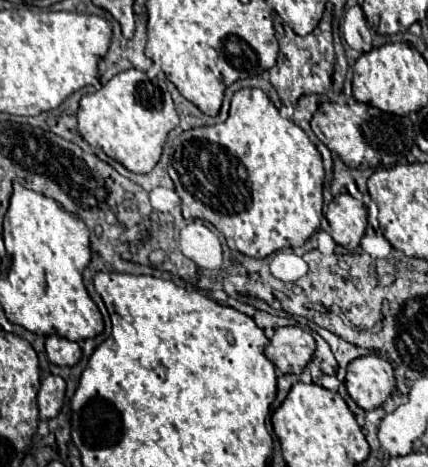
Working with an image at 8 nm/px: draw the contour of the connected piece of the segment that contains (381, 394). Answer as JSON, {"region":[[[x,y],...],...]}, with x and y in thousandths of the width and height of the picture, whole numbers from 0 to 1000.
{"region":[[[881,760],[834,764],[811,782],[806,829],[843,876],[881,876],[923,833],[918,786],[904,769],[890,769]]]}

